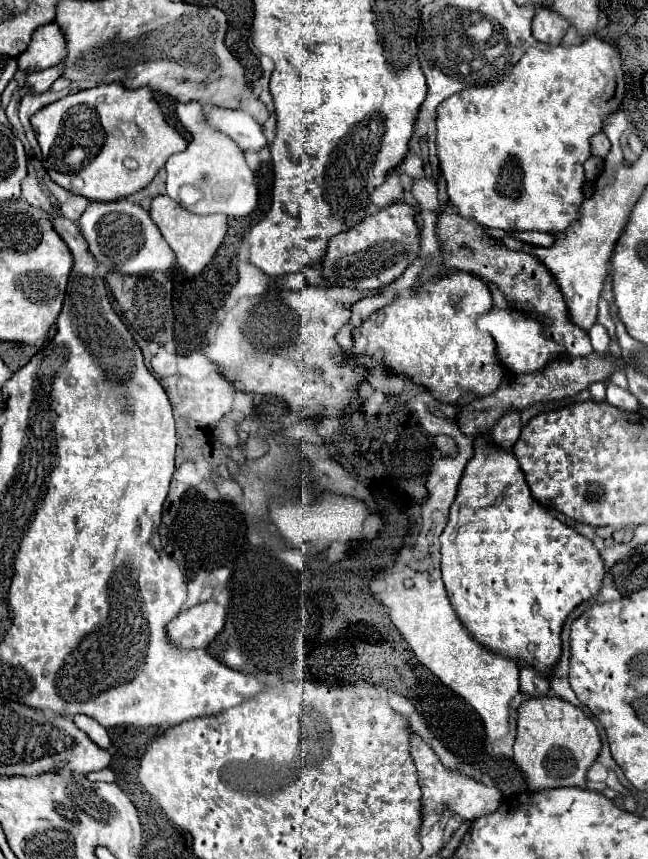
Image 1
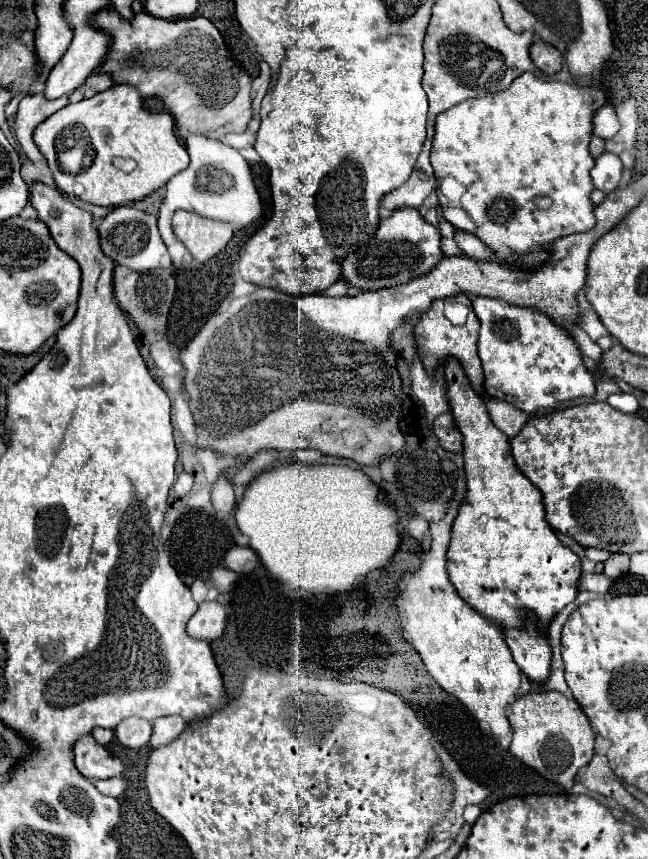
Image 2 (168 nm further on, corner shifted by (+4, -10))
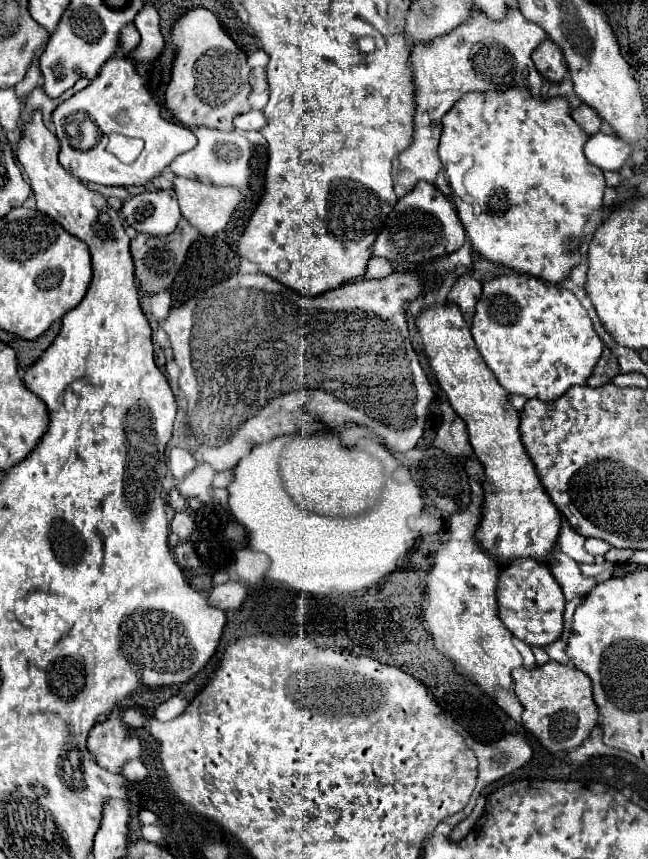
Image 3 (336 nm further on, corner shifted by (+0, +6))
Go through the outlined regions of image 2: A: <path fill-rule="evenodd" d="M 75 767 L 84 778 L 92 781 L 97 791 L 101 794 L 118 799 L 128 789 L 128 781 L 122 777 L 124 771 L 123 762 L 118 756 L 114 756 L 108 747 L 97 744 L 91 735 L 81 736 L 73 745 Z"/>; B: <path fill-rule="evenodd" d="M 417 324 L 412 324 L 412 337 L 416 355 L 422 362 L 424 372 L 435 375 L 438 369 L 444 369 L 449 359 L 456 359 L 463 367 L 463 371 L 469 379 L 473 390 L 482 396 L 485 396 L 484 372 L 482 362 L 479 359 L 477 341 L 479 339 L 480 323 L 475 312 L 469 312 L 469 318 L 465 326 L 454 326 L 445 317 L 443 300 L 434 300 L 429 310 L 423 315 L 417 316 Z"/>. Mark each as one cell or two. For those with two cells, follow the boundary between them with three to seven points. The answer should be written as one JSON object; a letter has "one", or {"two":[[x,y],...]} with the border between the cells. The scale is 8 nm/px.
{"A":{"two":[[121,777],[106,777],[92,781]]},"B":"one"}

